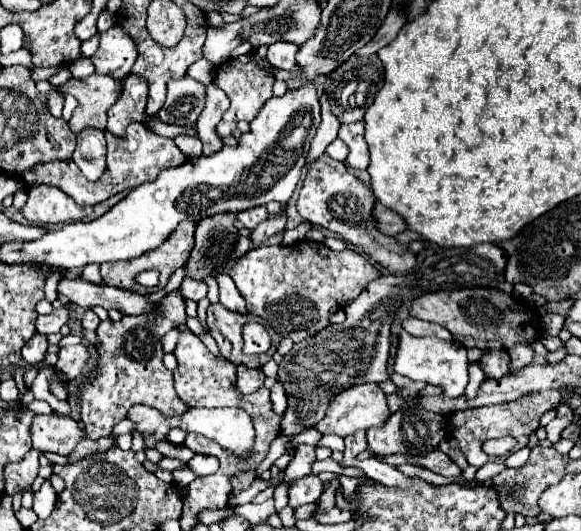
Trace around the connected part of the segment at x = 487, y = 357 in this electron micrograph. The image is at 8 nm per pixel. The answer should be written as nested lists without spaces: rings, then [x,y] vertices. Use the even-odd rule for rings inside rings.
[[[484,351],[480,359],[480,369],[484,371],[486,379],[506,377],[510,373],[510,357],[504,351]]]

